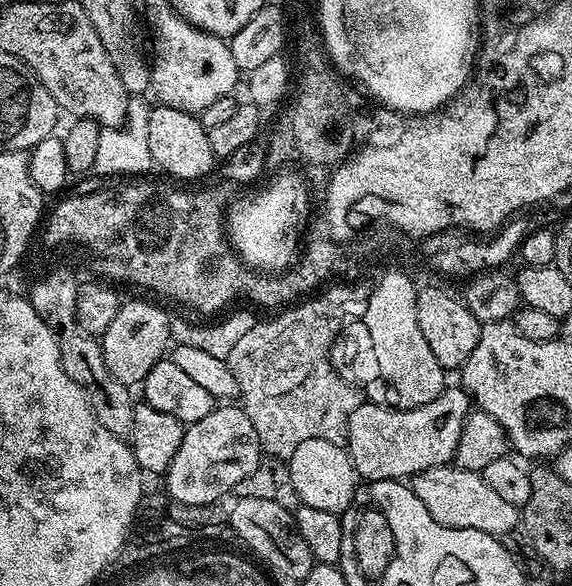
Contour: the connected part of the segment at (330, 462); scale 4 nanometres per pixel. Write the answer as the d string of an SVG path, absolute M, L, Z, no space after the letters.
M304 440L288 460L292 472L292 484L296 488L299 503L308 508L320 508L324 512L341 515L352 504L360 479L350 455L338 442L328 440Z

